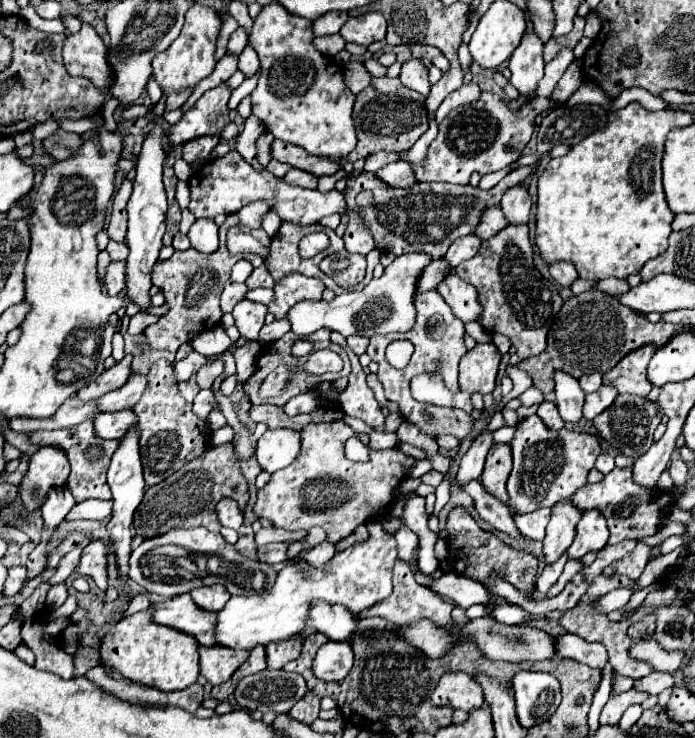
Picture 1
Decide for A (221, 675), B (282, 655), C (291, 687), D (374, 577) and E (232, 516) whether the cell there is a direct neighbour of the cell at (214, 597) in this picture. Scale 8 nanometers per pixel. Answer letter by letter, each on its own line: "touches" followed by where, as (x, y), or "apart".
A: apart
B: apart
C: apart
D: touches (224, 604)
E: apart

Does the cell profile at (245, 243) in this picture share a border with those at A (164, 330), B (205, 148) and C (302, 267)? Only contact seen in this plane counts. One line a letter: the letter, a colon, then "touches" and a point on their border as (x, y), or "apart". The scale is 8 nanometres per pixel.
A: touches (232, 254)
B: apart
C: touches (269, 253)

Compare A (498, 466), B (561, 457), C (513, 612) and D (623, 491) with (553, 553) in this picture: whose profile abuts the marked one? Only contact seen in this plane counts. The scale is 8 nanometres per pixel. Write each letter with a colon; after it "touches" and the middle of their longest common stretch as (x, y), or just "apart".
A: apart
B: touches (560, 502)
C: apart
D: touches (576, 507)

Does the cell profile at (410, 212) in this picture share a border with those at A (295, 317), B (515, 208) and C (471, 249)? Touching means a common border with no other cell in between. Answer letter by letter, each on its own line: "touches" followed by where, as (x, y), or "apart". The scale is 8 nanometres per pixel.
A: touches (416, 251)
B: touches (509, 187)
C: touches (455, 240)

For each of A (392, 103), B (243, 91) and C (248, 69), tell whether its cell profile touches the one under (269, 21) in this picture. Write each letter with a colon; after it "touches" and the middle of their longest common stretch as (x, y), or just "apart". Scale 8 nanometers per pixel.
A: touches (354, 127)
B: touches (256, 84)
C: touches (257, 56)

